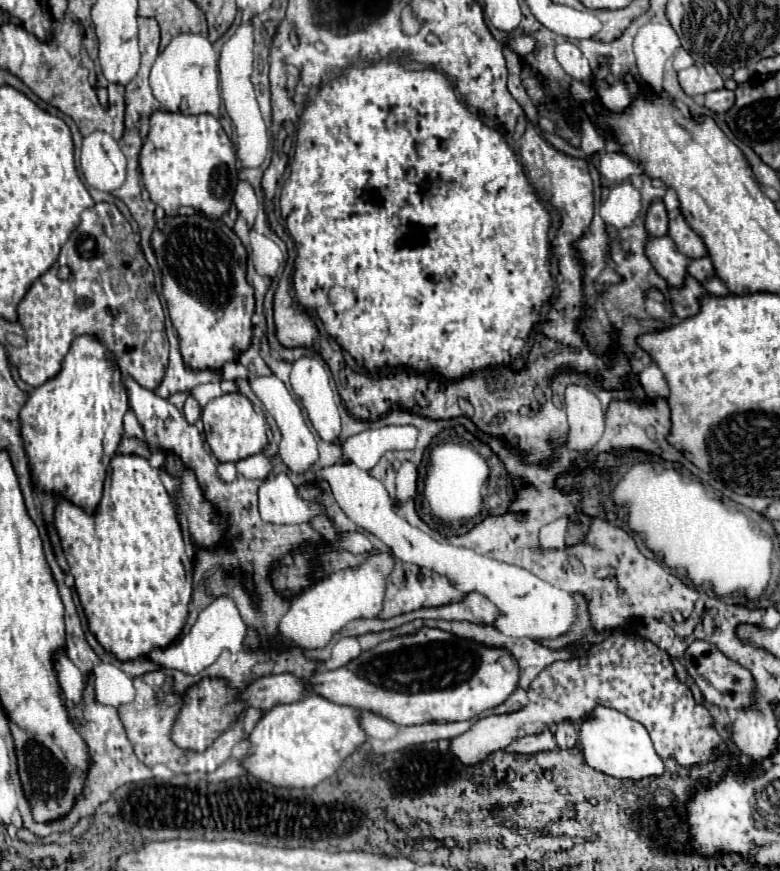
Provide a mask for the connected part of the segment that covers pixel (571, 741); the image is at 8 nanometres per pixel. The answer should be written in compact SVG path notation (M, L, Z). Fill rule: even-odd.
M560 724L556 728L556 744L562 748L562 750L568 750L576 744L576 726L568 726L568 724Z

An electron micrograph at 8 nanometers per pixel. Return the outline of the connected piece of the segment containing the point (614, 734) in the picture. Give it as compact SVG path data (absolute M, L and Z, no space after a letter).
M596 708L592 712L592 718L588 722L580 724L582 732L582 754L586 762L594 768L600 770L612 778L630 778L630 780L642 780L650 776L664 776L666 768L662 758L656 754L652 740L644 726L640 722L632 722L630 718L624 718L624 714L610 710L610 708Z

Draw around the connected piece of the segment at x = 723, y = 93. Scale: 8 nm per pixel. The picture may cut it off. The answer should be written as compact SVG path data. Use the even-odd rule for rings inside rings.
M716 90L716 92L708 92L706 94L706 102L704 106L714 112L714 114L726 114L734 104L734 92L732 90Z

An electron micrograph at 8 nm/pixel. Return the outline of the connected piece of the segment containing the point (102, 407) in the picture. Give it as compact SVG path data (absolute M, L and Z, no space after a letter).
M90 334L78 336L64 358L60 372L48 382L44 382L42 386L34 388L20 412L24 448L30 458L32 474L36 478L38 488L44 492L60 494L72 504L80 506L84 512L92 514L102 498L106 468L120 444L124 432L122 420L128 410L130 406L128 406L126 388L122 384L122 372L118 364L112 362L112 356L104 346L104 342L98 336L90 336Z

